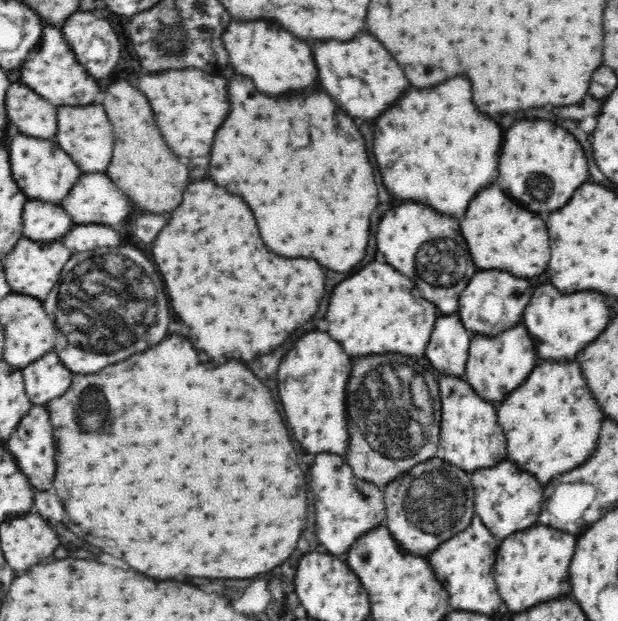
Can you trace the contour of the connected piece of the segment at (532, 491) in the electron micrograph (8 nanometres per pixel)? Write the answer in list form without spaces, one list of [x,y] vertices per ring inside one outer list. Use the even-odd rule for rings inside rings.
[[[508,457],[496,466],[478,469],[471,474],[474,514],[477,514],[492,536],[503,541],[513,532],[537,525],[542,512],[544,488],[535,476],[519,469]]]

